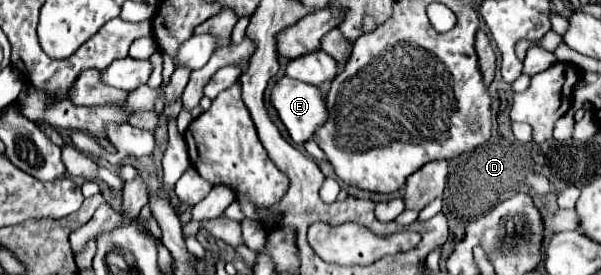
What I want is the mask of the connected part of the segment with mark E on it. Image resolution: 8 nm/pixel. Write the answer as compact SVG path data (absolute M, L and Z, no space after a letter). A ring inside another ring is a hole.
M283 76L273 88L273 106L289 130L291 140L299 146L311 140L313 132L329 118L321 90L289 76Z

